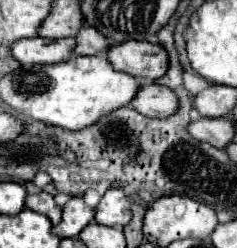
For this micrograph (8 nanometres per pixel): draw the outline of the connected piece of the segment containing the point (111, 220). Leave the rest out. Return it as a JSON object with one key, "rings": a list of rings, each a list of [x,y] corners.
{"rings":[[[110,188],[100,204],[96,206],[96,214],[94,214],[94,220],[102,226],[112,226],[112,228],[122,228],[130,222],[132,214],[130,214],[130,200],[128,196],[120,190],[120,188]]]}

